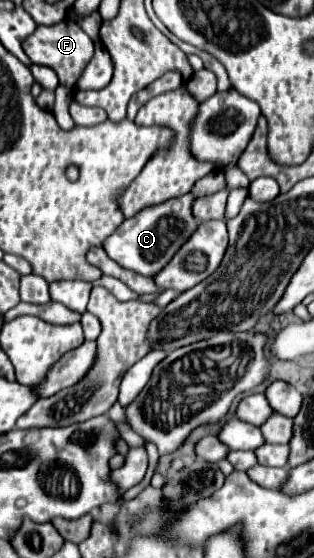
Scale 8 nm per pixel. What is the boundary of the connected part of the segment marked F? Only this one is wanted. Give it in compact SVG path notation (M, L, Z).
M68 19L50 27L38 25L36 31L24 41L24 53L30 57L32 63L54 69L60 79L60 85L72 89L76 83L76 77L80 77L80 73L84 71L84 67L90 63L94 55L94 41L80 29L76 21Z

